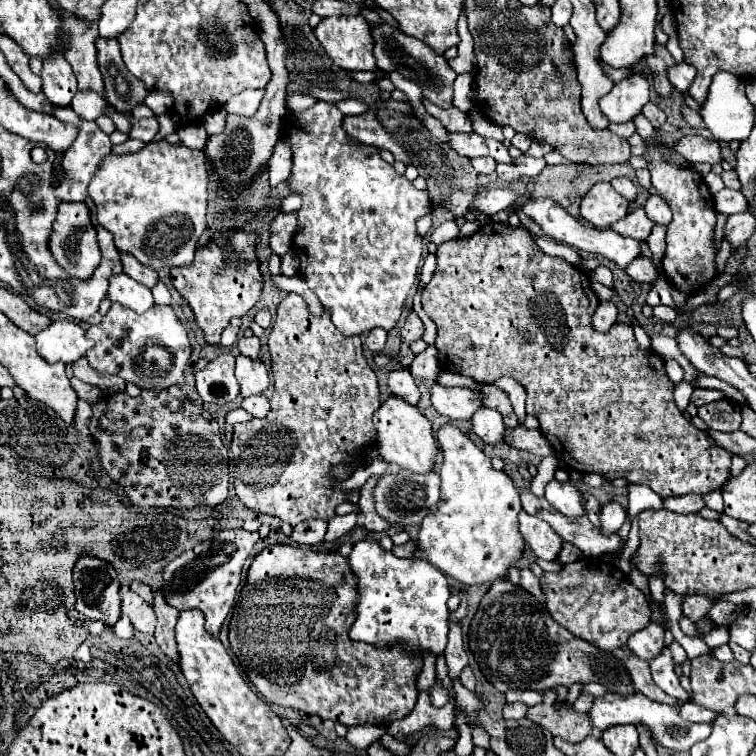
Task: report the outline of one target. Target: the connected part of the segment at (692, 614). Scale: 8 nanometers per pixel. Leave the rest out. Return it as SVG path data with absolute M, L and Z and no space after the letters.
M698 594L687 596L683 601L682 613L696 623L709 612L708 609L713 605L715 605L715 601L706 596Z

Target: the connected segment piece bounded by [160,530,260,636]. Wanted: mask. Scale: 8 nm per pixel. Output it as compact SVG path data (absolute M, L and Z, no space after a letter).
M222 530L212 540L202 542L192 550L184 552L182 556L174 558L172 562L168 562L166 568L162 570L162 586L160 586L166 604L170 604L180 612L194 610L194 608L202 610L206 616L206 624L204 624L206 630L212 636L218 636L220 626L234 604L242 566L258 540L260 540L258 532Z

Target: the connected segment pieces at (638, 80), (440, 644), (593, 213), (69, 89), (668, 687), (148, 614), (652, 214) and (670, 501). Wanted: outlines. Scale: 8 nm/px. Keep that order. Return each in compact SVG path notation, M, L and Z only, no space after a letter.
M634 74L618 82L612 92L602 96L600 108L610 122L630 122L650 100L650 84L644 76Z
M362 540L354 544L352 554L348 556L348 566L354 572L358 580L358 602L356 602L356 620L350 626L350 640L366 642L376 648L394 648L404 646L410 654L424 654L432 652L434 656L442 656L446 648L446 636L448 636L448 608L446 602L450 598L446 576L430 566L424 560L412 560L412 558L396 558L392 552L386 552L378 546L378 542Z
M610 182L594 184L580 202L580 216L596 228L608 228L628 214L628 202L614 192Z
M56 52L48 60L44 60L40 76L42 76L42 92L46 94L50 104L62 108L72 104L72 98L76 94L76 80L62 52Z
M664 648L660 652L660 656L656 656L654 660L650 660L650 672L654 678L654 684L658 688L662 688L666 694L674 696L680 702L686 702L688 696L684 692L684 688L680 686L680 680L674 672L674 662L672 662L672 654L668 648Z
M122 590L122 614L130 618L132 626L142 634L152 634L156 628L154 610L132 590Z
M650 196L644 208L646 208L648 218L654 220L656 224L670 224L673 214L664 198L660 198L660 196Z
M682 496L682 498L666 498L664 508L680 512L680 514L696 514L704 508L702 496Z

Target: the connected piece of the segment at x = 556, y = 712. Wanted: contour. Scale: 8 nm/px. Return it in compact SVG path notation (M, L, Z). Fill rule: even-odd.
M546 690L542 704L528 708L526 718L534 724L546 726L554 736L560 736L570 744L578 744L594 732L594 724L590 724L590 716L586 712L576 712L572 704L566 702L562 702L562 706L556 708L556 702L556 692Z

